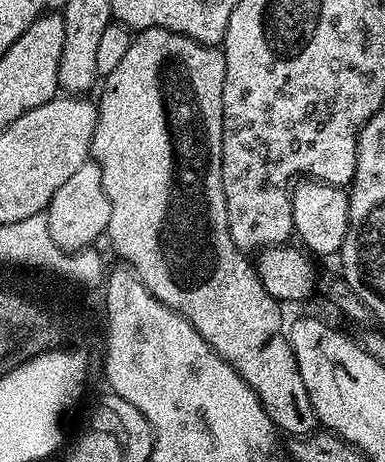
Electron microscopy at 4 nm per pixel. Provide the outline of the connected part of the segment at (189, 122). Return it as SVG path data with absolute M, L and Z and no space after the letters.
M145 29L136 32L129 43L129 51L121 58L119 66L111 72L102 82L103 94L97 97L99 118L97 127L91 140L91 157L103 169L103 186L105 195L109 195L109 223L107 224L106 240L111 240L115 253L145 283L145 287L158 301L165 303L173 311L177 311L191 326L245 379L245 383L257 395L261 407L275 424L275 428L284 434L292 433L292 438L298 439L316 432L315 408L309 399L309 391L305 391L305 379L301 379L301 371L297 367L297 359L291 350L291 342L287 340L285 321L280 302L265 291L263 281L260 279L256 266L247 262L248 254L238 249L233 243L233 235L229 231L227 218L227 204L223 190L223 176L221 163L223 162L223 84L225 83L225 59L218 48L203 45L200 41L189 39L180 33L168 29Z

